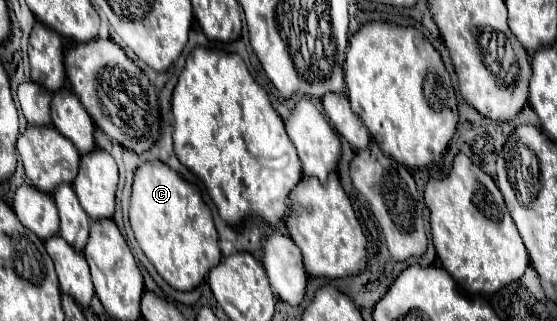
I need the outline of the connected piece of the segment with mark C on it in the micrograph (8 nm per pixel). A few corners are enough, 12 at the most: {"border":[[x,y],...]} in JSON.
{"border":[[161,161],[137,169],[129,219],[177,291],[221,261],[199,189]]}

